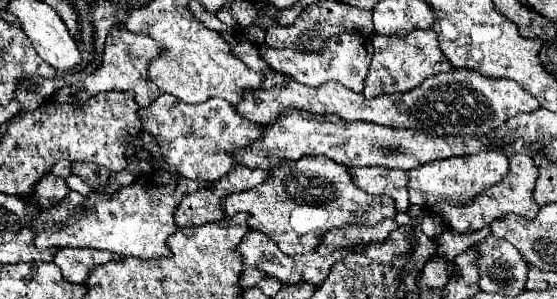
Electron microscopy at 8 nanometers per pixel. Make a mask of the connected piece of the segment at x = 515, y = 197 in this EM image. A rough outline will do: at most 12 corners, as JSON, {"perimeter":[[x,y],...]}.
{"perimeter":[[514,154],[502,182],[460,206],[432,208],[446,228],[480,230],[518,214],[534,218],[538,168]]}

